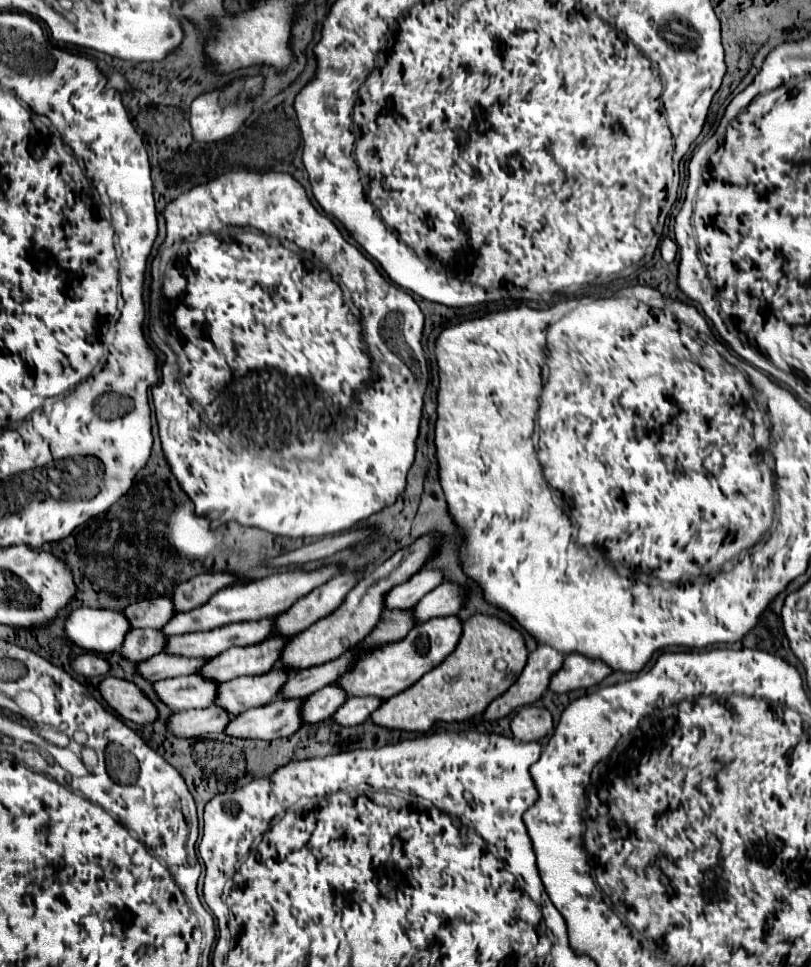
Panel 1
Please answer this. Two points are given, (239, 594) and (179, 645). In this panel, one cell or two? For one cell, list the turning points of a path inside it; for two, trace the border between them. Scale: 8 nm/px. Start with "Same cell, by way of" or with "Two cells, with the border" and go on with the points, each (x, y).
Two cells, with the border (166, 637), (193, 632), (208, 632), (215, 628), (228, 626), (229, 624), (258, 622), (262, 619), (273, 618)

